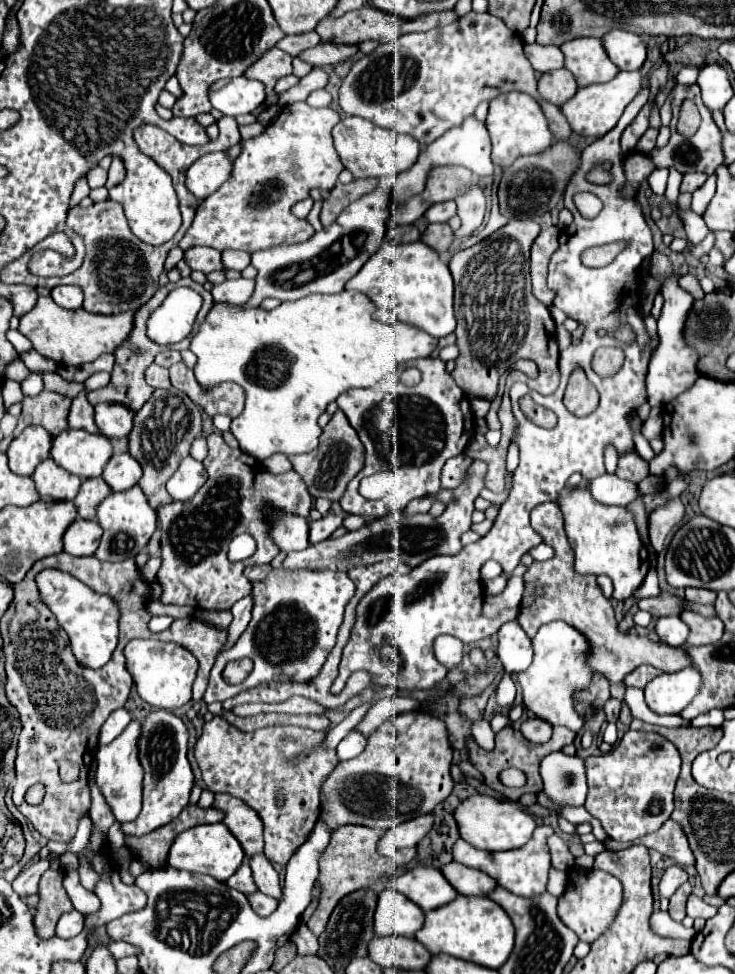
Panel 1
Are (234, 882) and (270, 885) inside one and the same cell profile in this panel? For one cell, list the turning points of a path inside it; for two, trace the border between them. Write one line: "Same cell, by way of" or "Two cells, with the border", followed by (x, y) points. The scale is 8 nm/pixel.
Two cells, with the border (246, 860), (247, 863), (250, 865), (250, 868), (252, 869), (252, 876), (254, 877), (254, 882), (258, 887), (258, 891)

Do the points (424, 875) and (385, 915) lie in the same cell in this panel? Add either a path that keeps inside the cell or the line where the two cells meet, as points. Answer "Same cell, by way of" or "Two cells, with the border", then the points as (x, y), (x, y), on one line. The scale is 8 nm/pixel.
Two cells, with the border (389, 885), (400, 894), (406, 896), (406, 898), (409, 898), (414, 904), (417, 904), (425, 913)

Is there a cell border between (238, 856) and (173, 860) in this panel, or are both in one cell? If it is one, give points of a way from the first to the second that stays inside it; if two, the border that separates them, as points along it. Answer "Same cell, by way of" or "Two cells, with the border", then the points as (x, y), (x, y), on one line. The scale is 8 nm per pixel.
Same cell, by way of (234, 861), (211, 856)

